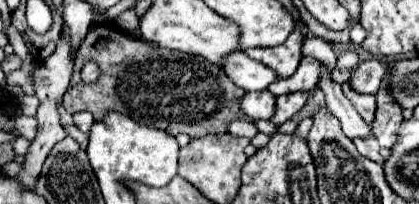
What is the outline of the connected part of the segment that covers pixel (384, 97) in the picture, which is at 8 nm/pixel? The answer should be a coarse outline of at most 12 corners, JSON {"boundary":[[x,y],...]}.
{"boundary":[[385,90],[377,92],[373,134],[391,148],[403,122],[401,108]]}

